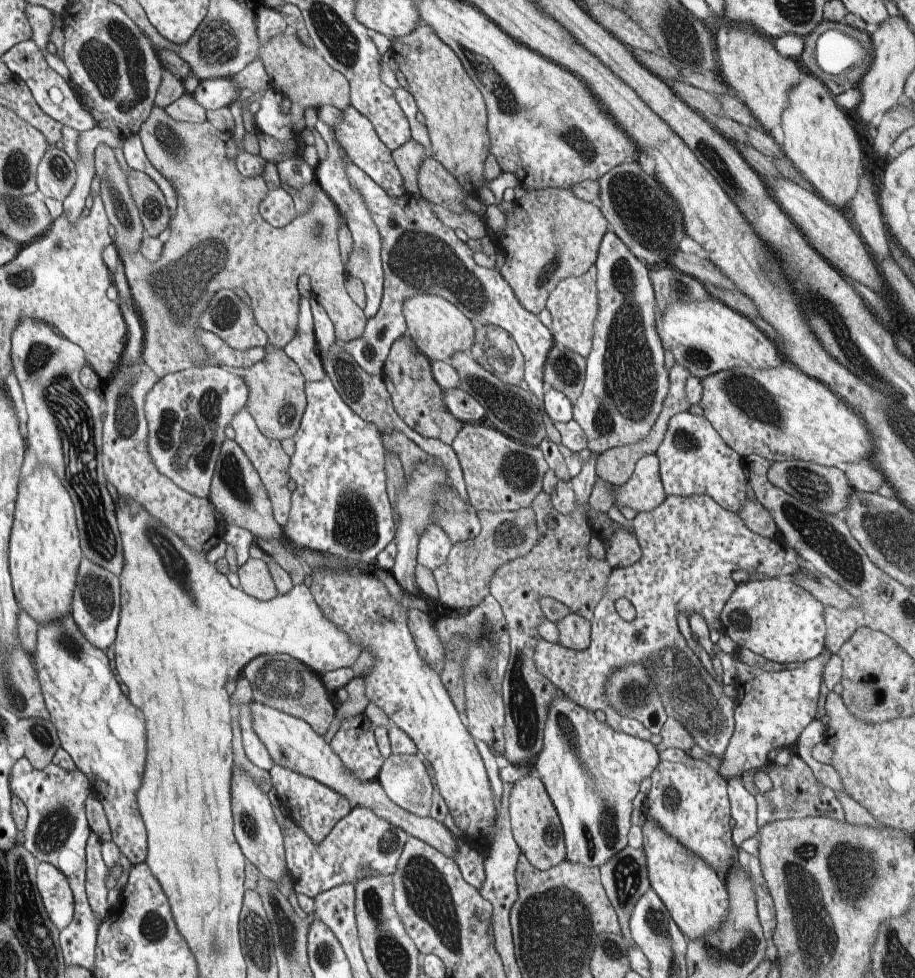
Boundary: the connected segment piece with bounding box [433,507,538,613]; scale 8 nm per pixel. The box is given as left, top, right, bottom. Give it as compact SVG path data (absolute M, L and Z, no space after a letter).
M532 507L516 511L478 511L481 532L478 537L464 545L454 544L446 564L434 569L438 584L438 601L444 608L471 610L490 595L490 582L498 568L526 556L538 542L537 518Z

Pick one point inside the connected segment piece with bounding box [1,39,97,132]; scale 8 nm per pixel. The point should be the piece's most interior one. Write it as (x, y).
(55, 97)

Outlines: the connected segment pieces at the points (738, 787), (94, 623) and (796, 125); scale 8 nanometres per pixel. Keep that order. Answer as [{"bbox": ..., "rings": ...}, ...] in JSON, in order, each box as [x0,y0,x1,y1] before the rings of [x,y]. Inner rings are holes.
[{"bbox":[727,777,759,848],"rings":[[[739,777],[728,780],[727,794],[731,807],[731,817],[736,821],[736,826],[733,829],[733,842],[735,847],[739,848],[744,840],[752,838],[754,834],[759,832],[757,804],[755,797],[744,788]]]},{"bbox":[72,556,121,652],"rings":[[[82,556],[81,567],[78,568],[77,589],[73,597],[72,619],[77,622],[86,640],[105,652],[117,639],[118,614],[121,614],[118,576]]]},{"bbox":[781,74,864,211],"rings":[[[802,74],[800,82],[790,88],[788,106],[786,106],[786,112],[782,114],[781,126],[784,131],[783,152],[785,156],[792,162],[794,168],[800,172],[802,178],[813,186],[819,197],[842,211],[842,208],[852,202],[860,184],[860,176],[864,175],[862,146],[860,146],[858,134],[852,128],[848,116],[834,102],[834,97],[818,78],[811,74]]]}]

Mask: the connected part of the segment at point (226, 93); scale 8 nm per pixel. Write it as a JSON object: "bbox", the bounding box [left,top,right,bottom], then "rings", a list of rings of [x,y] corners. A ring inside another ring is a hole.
{"bbox":[193,77,239,112],"rings":[[[225,77],[200,81],[194,90],[193,98],[206,112],[228,107],[238,99],[239,94],[238,86],[230,80],[230,77]]]}

